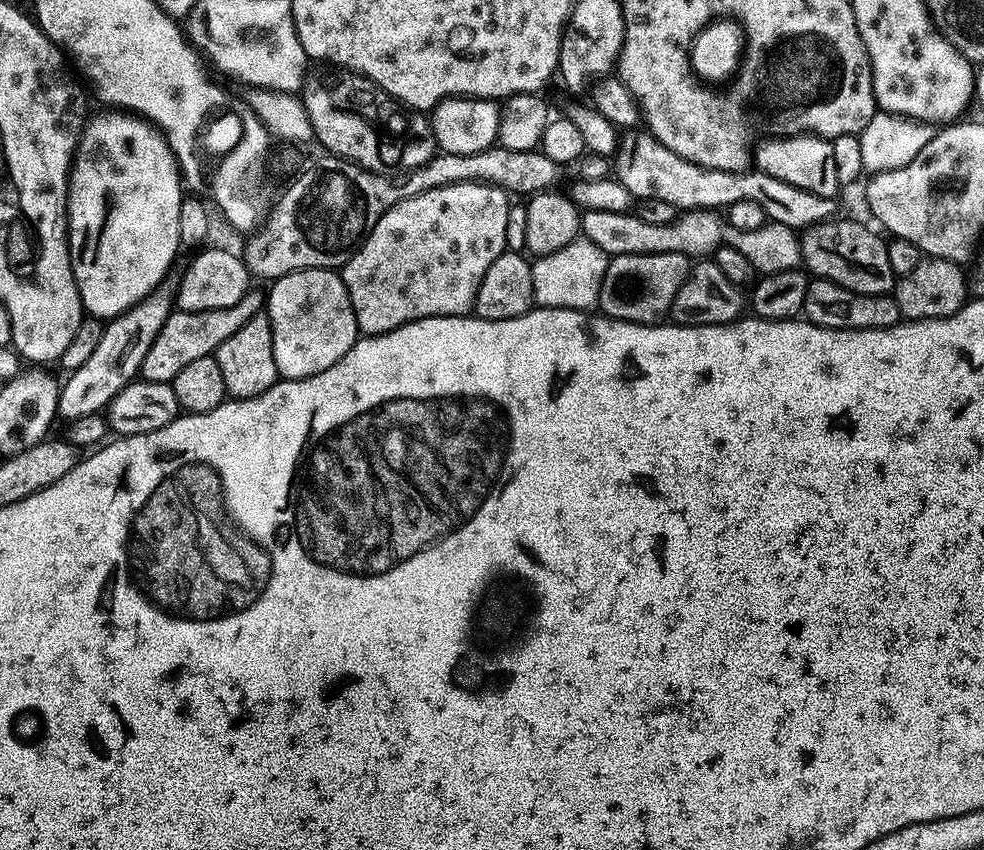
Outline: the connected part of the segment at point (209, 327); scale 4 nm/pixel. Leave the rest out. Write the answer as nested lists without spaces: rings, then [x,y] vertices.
[[[249,290],[245,296],[238,298],[234,306],[226,306],[222,310],[206,310],[205,312],[181,312],[174,310],[166,318],[162,330],[158,330],[158,338],[146,350],[146,358],[142,358],[142,366],[139,375],[149,382],[162,382],[163,384],[171,382],[190,362],[197,358],[206,358],[215,354],[218,346],[230,338],[230,334],[238,334],[250,318],[261,315],[262,309],[266,304],[266,296],[263,291]]]

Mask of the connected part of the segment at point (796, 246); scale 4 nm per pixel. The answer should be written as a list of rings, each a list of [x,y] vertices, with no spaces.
[[[598,210],[597,212],[585,211],[582,216],[582,232],[594,246],[598,246],[603,252],[608,253],[609,257],[625,256],[626,254],[654,254],[655,252],[680,252],[689,258],[708,258],[721,247],[721,245],[738,250],[750,262],[750,266],[757,273],[767,274],[778,270],[790,270],[800,268],[800,236],[795,231],[781,224],[766,222],[758,226],[758,230],[738,230],[730,226],[723,219],[720,220],[715,211],[712,210],[684,210],[665,224],[655,224],[646,222],[641,216],[629,214],[628,212],[607,212]]]

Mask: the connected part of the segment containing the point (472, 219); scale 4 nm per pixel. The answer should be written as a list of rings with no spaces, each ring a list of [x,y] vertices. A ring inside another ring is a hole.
[[[451,184],[450,186],[442,186],[434,190],[420,192],[417,196],[399,200],[397,204],[390,206],[390,210],[386,210],[386,214],[382,214],[382,218],[378,218],[378,222],[365,235],[359,247],[348,257],[348,261],[344,263],[342,269],[344,285],[348,291],[350,306],[354,310],[357,329],[364,336],[381,336],[387,332],[394,331],[396,328],[400,328],[404,324],[409,324],[422,318],[469,315],[473,311],[478,288],[486,274],[486,270],[490,270],[494,260],[508,248],[508,243],[506,242],[506,218],[508,217],[509,207],[509,193],[502,188],[496,188],[492,184]]]

